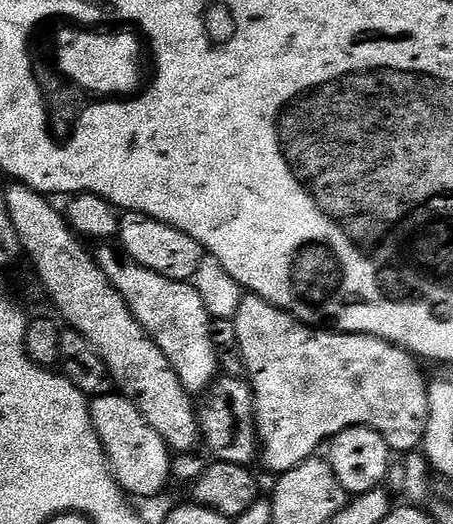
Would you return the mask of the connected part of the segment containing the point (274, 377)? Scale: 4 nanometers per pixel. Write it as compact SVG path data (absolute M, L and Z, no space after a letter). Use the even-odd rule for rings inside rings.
M245 296L233 320L239 354L247 369L246 381L255 393L255 427L259 430L261 463L275 476L297 468L312 457L319 445L345 428L368 426L390 444L392 451L415 452L422 447L429 420L428 379L423 379L420 359L401 346L372 334L341 334L297 321L292 314L263 298Z

